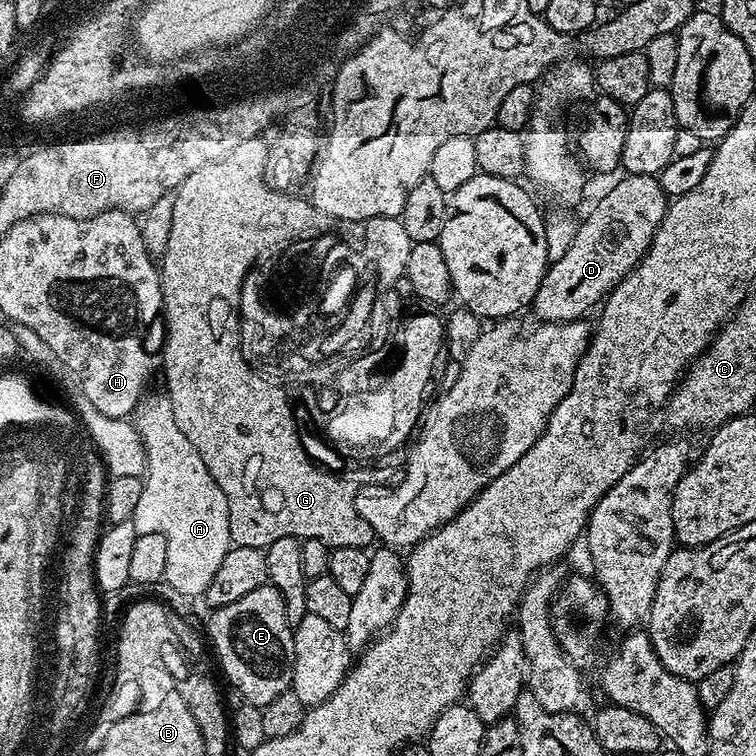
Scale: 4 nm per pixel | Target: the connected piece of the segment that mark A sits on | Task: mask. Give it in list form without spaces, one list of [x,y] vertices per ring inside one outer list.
[[[167,395],[151,396],[141,403],[134,416],[134,425],[144,444],[147,468],[142,477],[142,498],[138,498],[138,510],[134,510],[131,521],[139,534],[157,532],[166,538],[166,584],[180,596],[200,598],[206,586],[210,586],[222,558],[233,547],[226,494],[210,478],[206,462],[190,446],[190,438],[178,430]]]

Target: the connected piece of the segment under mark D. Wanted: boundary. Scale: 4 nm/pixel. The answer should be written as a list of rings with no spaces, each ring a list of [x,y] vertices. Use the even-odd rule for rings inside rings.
[[[627,174],[621,177],[621,180],[589,210],[588,217],[577,223],[574,240],[570,243],[566,254],[561,259],[549,263],[546,274],[538,286],[538,294],[530,305],[531,311],[536,311],[537,321],[562,324],[565,320],[587,317],[589,315],[587,312],[592,307],[595,309],[609,292],[613,292],[635,270],[640,259],[648,253],[648,247],[666,214],[670,198],[662,190],[657,177]]]

